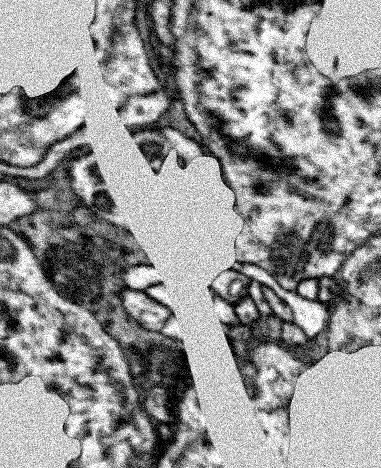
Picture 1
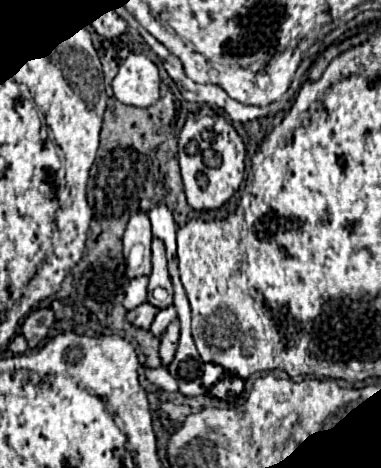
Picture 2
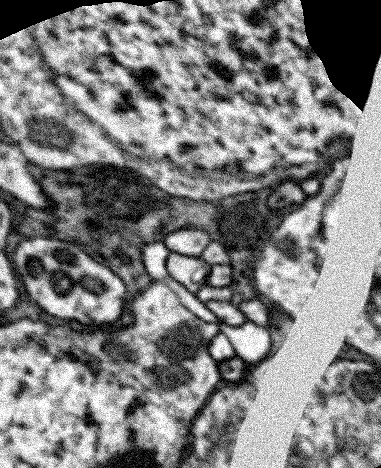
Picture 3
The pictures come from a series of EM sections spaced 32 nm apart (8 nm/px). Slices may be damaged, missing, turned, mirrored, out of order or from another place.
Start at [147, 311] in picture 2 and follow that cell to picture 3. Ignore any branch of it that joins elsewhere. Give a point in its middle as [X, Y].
[219, 276]

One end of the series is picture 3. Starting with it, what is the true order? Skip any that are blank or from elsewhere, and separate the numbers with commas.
3, 1, 2

